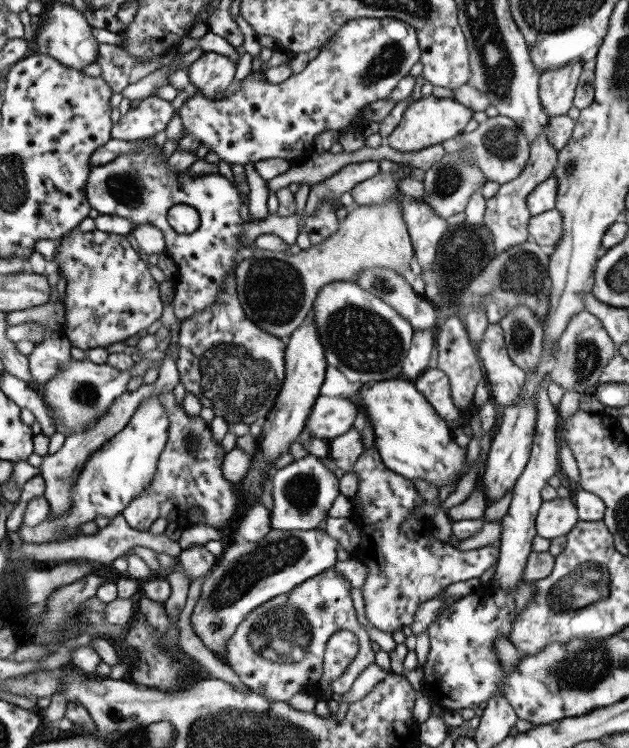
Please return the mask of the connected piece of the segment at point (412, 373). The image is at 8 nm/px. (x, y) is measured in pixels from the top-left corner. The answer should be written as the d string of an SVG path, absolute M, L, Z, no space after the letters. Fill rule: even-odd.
M415 329L412 332L409 348L401 363L400 377L415 380L429 364L429 354L433 350L431 329Z

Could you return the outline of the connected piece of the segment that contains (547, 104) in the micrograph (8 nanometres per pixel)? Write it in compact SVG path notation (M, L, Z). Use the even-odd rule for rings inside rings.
M566 64L557 70L543 70L538 78L538 96L547 118L566 115L571 108L582 64Z

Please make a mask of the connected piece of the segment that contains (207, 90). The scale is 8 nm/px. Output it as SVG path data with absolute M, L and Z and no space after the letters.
M201 53L188 67L185 67L190 84L198 88L200 94L207 99L213 100L215 94L224 91L235 76L236 62L219 53Z

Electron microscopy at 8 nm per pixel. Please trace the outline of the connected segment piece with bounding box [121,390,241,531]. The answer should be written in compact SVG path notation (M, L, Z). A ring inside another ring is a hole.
M171 390L162 394L159 402L168 418L166 444L163 452L157 458L157 470L153 474L153 482L149 482L149 486L137 498L133 498L129 502L129 505L121 512L122 518L130 528L137 531L147 531L153 521L158 518L165 519L166 526L171 524L171 526L177 526L177 528L187 529L192 526L189 522L189 512L198 509L202 511L202 520L198 524L193 524L193 527L218 528L222 524L227 525L229 520L236 518L241 502L238 501L238 484L225 481L221 475L221 463L225 456L221 448L221 442L216 444L211 440L209 424L203 421L199 415L188 417L182 407L177 407ZM189 440L193 441L193 447L197 447L198 450L192 454L185 454L185 446L189 448Z

